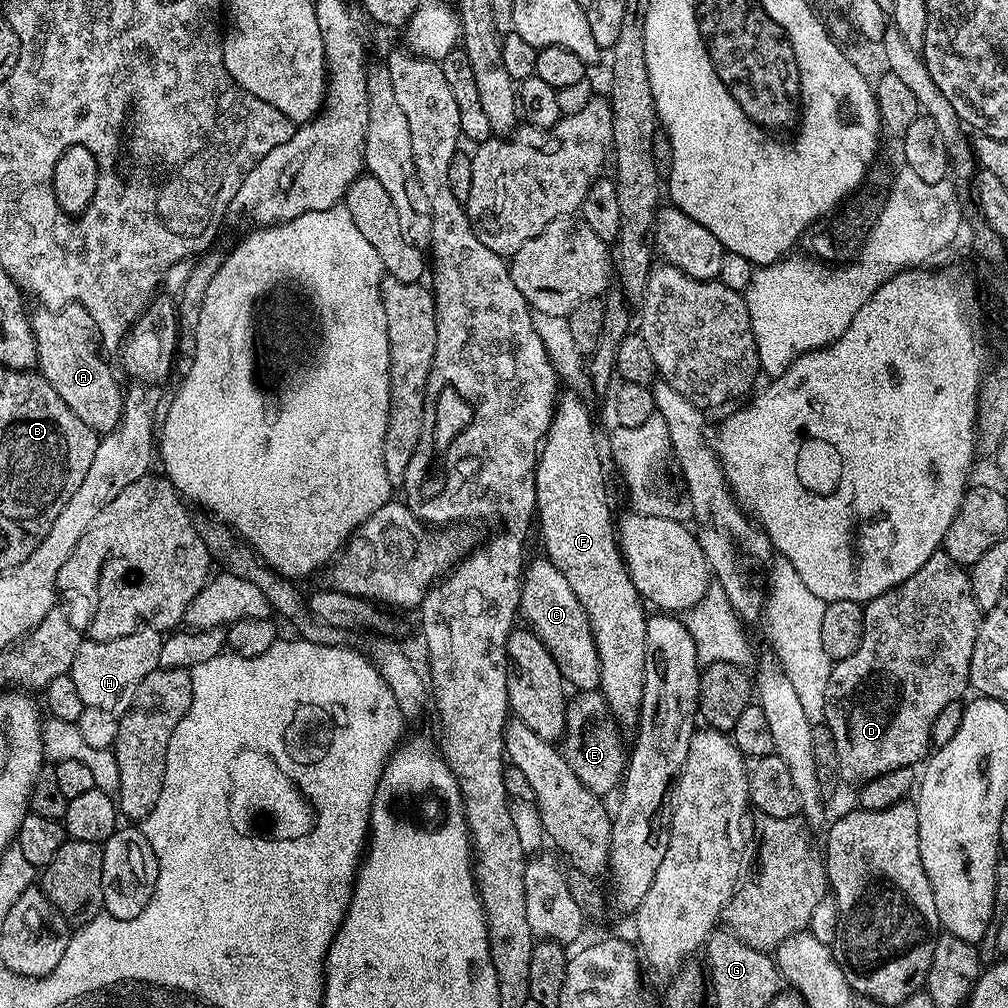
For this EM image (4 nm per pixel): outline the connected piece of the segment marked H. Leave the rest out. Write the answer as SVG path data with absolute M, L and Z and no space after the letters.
M147 626L109 640L81 639L70 675L84 707L106 710L117 718L123 716L134 702L138 686L142 686L142 678L160 667L159 655L164 639L161 629Z

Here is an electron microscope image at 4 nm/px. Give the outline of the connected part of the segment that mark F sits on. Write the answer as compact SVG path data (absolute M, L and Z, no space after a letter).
M568 390L568 393L561 395L559 399L557 399L554 405L554 411L552 414L552 424L548 428L548 432L544 435L544 442L540 445L540 461L536 464L536 510L535 515L538 517L540 516L540 536L544 539L544 552L543 555L554 565L555 568L560 571L562 574L562 578L566 578L566 582L570 582L570 590L574 590L574 598L578 598L578 602L582 602L582 610L586 610L586 616L590 618L590 626L592 627L592 633L594 634L594 642L598 646L598 658L600 659L600 687L598 689L601 694L604 695L604 701L608 703L608 708L611 710L612 715L616 717L617 721L621 725L629 726L635 725L640 718L640 707L642 706L642 686L646 682L646 626L648 625L648 618L649 613L647 611L644 612L644 608L646 609L645 601L641 600L640 595L638 594L638 590L634 586L634 582L630 578L630 574L628 573L628 568L624 564L624 556L620 552L620 541L617 536L618 528L617 525L614 523L614 516L612 520L612 508L608 505L608 484L609 482L606 479L606 475L602 472L602 464L598 460L598 450L596 449L596 443L598 441L598 434L596 434L595 430L592 429L592 416L588 413L587 408L584 406L583 402L579 400L578 397L575 396L575 391Z

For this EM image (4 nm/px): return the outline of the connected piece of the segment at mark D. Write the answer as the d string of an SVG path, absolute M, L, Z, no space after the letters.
M943 550L934 553L926 562L926 566L922 566L922 570L910 574L910 578L906 578L906 582L886 590L886 594L882 594L878 598L869 600L867 604L863 605L863 610L862 646L858 646L858 650L854 650L854 654L850 654L850 658L833 663L830 682L826 686L826 714L824 715L824 723L834 734L834 742L838 746L840 779L847 783L849 780L853 786L865 784L868 780L888 774L890 770L898 770L902 766L919 765L929 755L930 749L933 747L932 727L934 720L938 718L938 714L942 714L943 708L951 700L960 700L963 697L963 692L969 691L970 658L974 654L974 642L978 638L982 619L980 607L976 605L976 599L972 593L972 578L969 569L965 565L954 562L954 558L950 558L950 554L946 554Z

